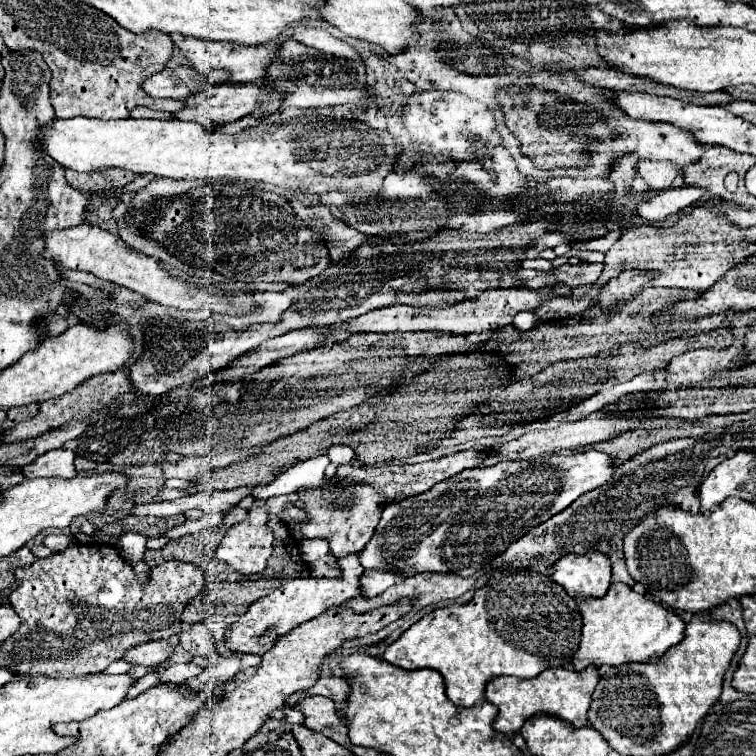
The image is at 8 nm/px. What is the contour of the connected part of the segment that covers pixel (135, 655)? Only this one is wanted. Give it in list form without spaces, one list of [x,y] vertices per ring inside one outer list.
[[[154,641],[154,643],[144,643],[138,647],[130,647],[122,659],[128,661],[130,665],[144,665],[144,667],[156,667],[164,663],[172,653],[172,647],[168,641]]]

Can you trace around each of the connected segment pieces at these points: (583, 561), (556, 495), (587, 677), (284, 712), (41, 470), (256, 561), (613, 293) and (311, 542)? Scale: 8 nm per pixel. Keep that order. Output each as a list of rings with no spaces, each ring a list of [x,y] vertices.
[[[598,551],[580,557],[568,553],[554,563],[552,571],[552,579],[562,585],[572,599],[606,595],[610,575],[610,559]]]
[[[594,449],[580,451],[580,453],[564,451],[560,455],[552,455],[536,461],[502,461],[498,465],[484,467],[484,469],[464,469],[420,495],[412,495],[398,503],[386,505],[374,537],[360,553],[360,563],[364,569],[398,571],[404,579],[424,571],[456,573],[462,577],[470,577],[482,571],[494,557],[508,551],[510,545],[518,541],[526,531],[564,511],[580,495],[604,485],[612,473],[614,473],[614,463],[610,463],[610,455]]]
[[[594,665],[586,667],[584,671],[576,673],[564,667],[548,667],[534,679],[518,679],[518,677],[494,677],[486,685],[486,701],[494,703],[498,707],[498,717],[494,721],[494,729],[512,737],[514,733],[520,731],[526,719],[546,713],[560,717],[574,727],[582,727],[588,723],[586,711],[590,709],[590,695],[598,683],[600,675]]]
[[[282,707],[278,711],[272,711],[270,717],[272,719],[278,719],[278,721],[286,721],[286,723],[304,723],[304,715],[300,711],[288,709],[288,707]]]
[[[54,449],[46,455],[40,455],[36,461],[24,466],[22,472],[28,478],[62,477],[70,479],[76,477],[74,473],[74,453],[68,449]]]
[[[258,499],[252,505],[252,509],[248,511],[248,517],[242,523],[238,523],[226,531],[226,535],[218,547],[218,559],[246,575],[260,573],[266,567],[266,559],[272,555],[274,549],[273,533],[268,527],[268,519],[270,519],[270,513],[266,509],[266,503],[262,499]]]
[[[626,271],[618,275],[618,279],[612,279],[602,287],[602,299],[598,299],[598,305],[608,309],[614,301],[626,301],[628,297],[640,293],[650,281],[648,271]]]
[[[304,539],[300,543],[300,553],[306,563],[312,563],[328,553],[328,545],[324,539]]]

